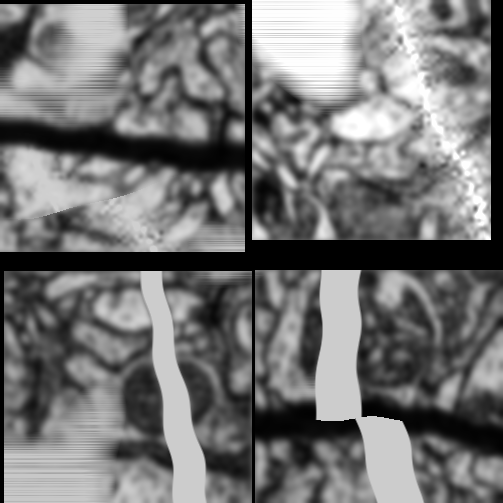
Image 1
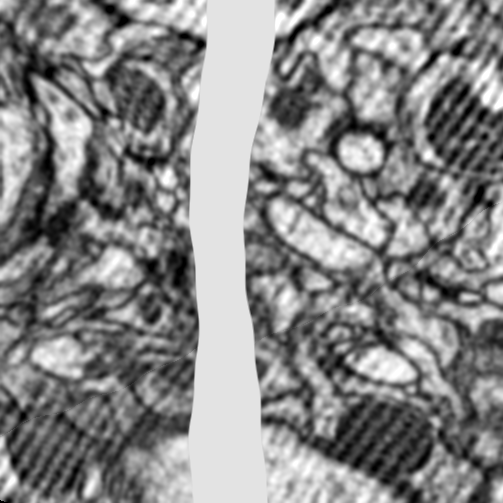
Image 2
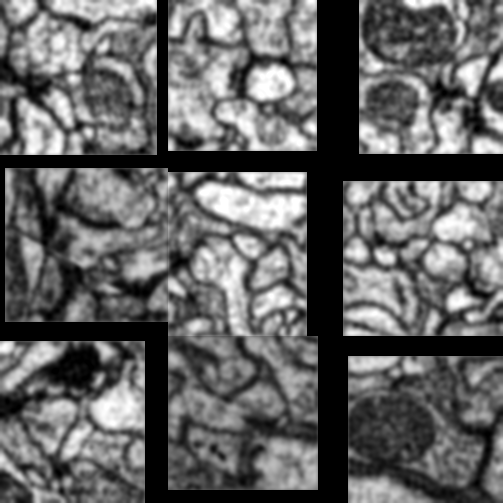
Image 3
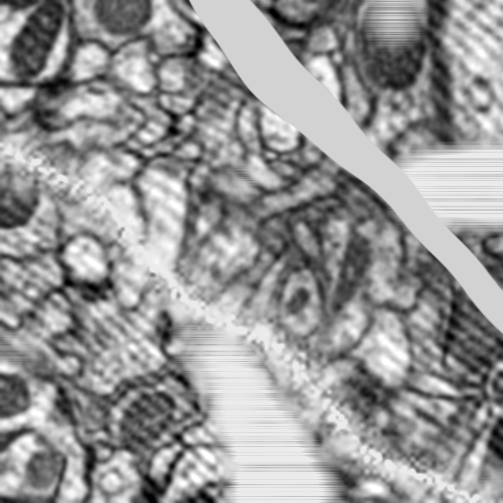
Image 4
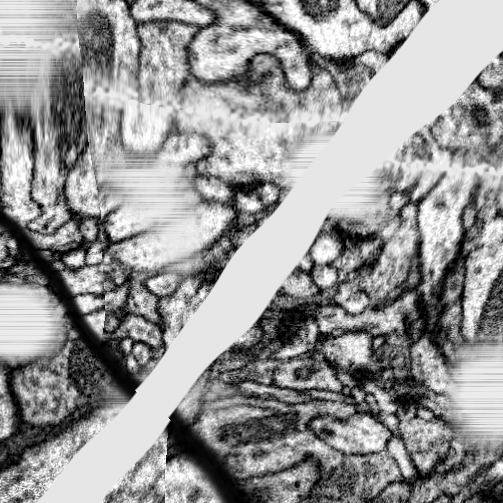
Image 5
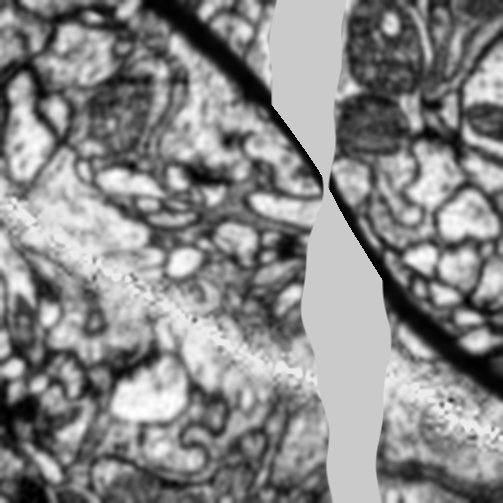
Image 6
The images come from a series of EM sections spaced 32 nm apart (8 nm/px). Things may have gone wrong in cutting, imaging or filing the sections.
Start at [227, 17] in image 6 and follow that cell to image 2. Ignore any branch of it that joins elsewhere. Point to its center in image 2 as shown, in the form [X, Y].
[374, 95]

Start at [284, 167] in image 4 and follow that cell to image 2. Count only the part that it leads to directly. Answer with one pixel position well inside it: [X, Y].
[341, 332]

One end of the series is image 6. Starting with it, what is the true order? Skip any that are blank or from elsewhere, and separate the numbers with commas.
6, 1, 4, 3, 5, 2

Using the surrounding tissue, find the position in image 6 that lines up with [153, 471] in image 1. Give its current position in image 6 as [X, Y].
[439, 493]

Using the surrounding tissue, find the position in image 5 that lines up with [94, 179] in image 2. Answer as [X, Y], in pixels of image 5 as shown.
[407, 272]

